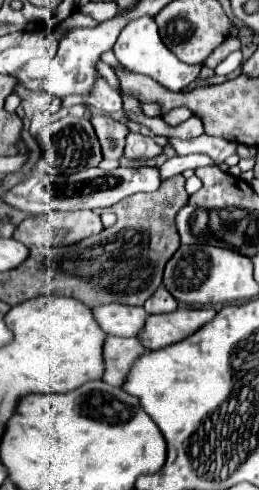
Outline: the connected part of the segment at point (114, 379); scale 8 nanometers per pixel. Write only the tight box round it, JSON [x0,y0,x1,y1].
[103,336,145,386]

